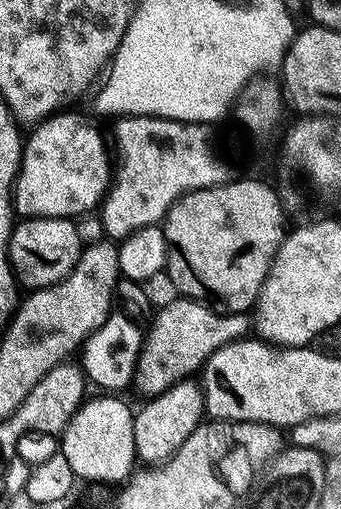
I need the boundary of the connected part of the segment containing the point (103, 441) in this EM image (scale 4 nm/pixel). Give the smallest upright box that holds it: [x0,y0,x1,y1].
[58,394,137,483]

